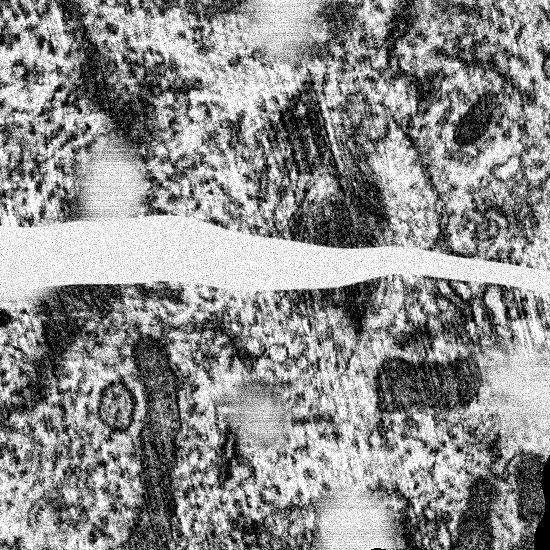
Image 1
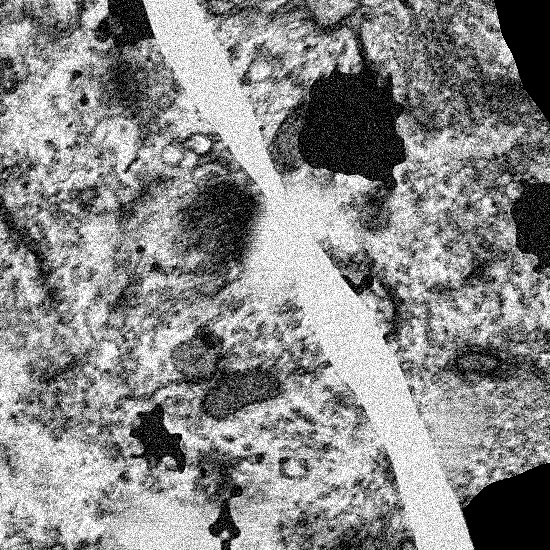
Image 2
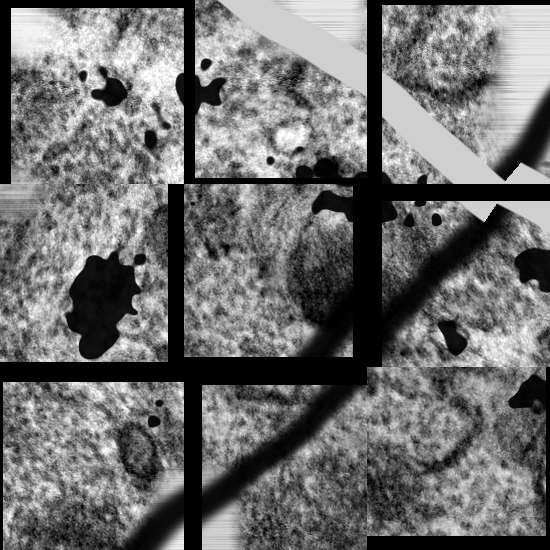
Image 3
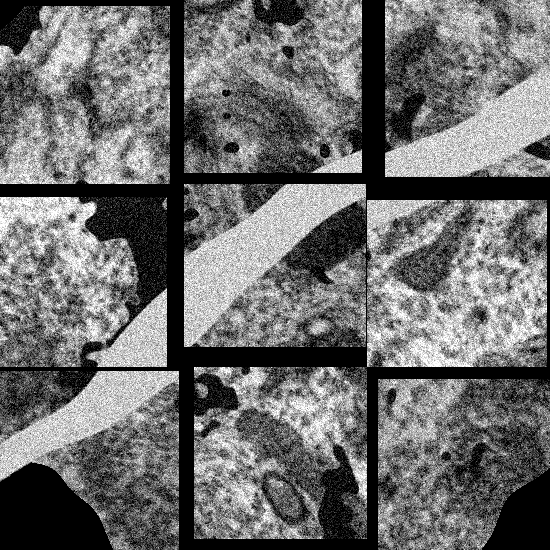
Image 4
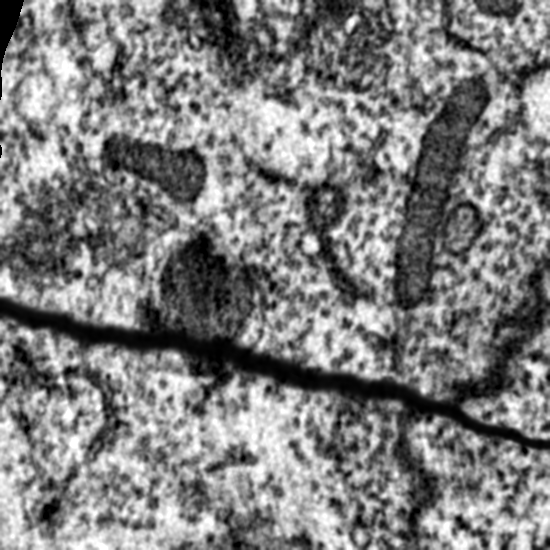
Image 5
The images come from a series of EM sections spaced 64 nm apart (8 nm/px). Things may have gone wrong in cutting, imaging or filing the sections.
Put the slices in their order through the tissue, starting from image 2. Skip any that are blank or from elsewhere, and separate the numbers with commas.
2, 3, 4, 5, 1

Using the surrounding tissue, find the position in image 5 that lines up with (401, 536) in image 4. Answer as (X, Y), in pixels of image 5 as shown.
(422, 103)

